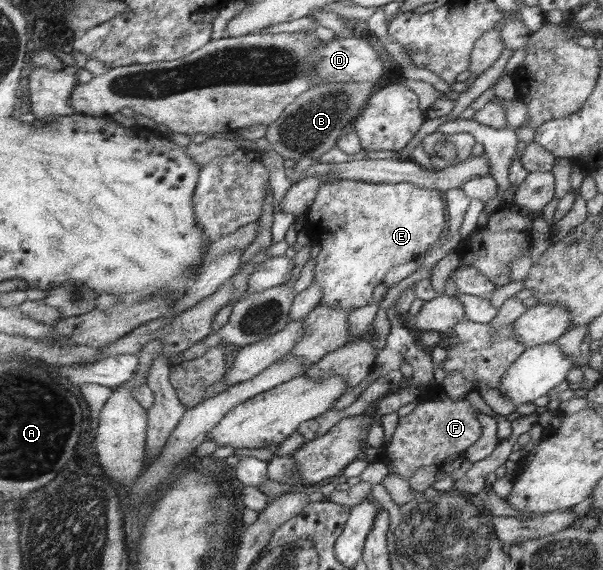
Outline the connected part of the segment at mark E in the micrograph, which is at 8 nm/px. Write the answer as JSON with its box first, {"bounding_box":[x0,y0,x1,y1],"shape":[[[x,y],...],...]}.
{"bounding_box":[302,180,447,309],"shape":[[[331,180],[322,183],[314,199],[311,210],[305,212],[305,224],[302,229],[311,241],[319,242],[322,251],[315,265],[315,279],[322,287],[320,303],[333,309],[344,307],[358,308],[366,306],[372,300],[373,289],[381,283],[387,283],[387,275],[395,271],[395,267],[403,267],[404,263],[423,261],[431,251],[435,251],[435,242],[447,235],[447,203],[445,191],[422,188],[414,183],[367,183],[363,180]]]}

